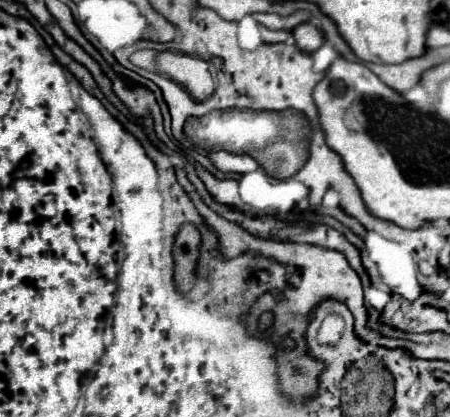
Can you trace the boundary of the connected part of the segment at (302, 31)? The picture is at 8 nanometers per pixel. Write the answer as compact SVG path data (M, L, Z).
M301 23L299 27L295 27L293 37L295 37L295 45L303 53L313 53L313 51L317 51L323 45L321 31L315 25L311 25L311 23Z

